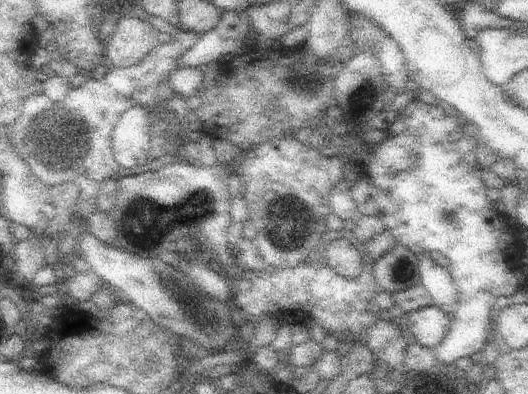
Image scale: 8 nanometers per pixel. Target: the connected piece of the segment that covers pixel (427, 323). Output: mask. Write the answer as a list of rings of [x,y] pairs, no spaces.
[[[427,306],[427,308],[421,308],[417,312],[411,312],[411,314],[405,314],[407,318],[407,328],[409,328],[409,336],[425,346],[425,348],[437,348],[439,344],[445,342],[447,334],[451,332],[451,326],[453,326],[453,318],[441,310],[439,306]]]

